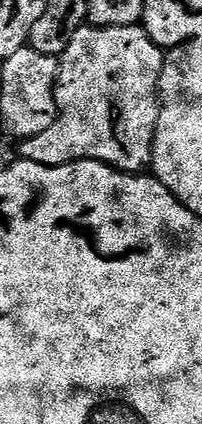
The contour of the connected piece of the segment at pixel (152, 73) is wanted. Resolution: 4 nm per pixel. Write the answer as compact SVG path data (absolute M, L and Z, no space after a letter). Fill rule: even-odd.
M86 24L81 26L79 32L75 32L75 40L71 40L71 44L59 58L60 70L57 76L57 109L59 113L55 124L51 124L51 128L47 128L47 132L39 132L39 136L24 139L20 143L20 157L24 161L43 164L44 166L62 166L68 162L106 162L108 166L126 172L148 171L153 161L153 142L157 139L159 87L166 55L166 51L164 49L160 50L157 46L160 46L158 39L151 37L149 31L141 24L135 26L94 26Z

